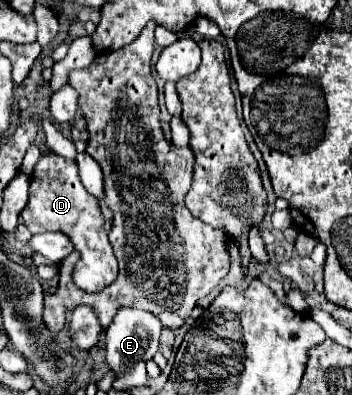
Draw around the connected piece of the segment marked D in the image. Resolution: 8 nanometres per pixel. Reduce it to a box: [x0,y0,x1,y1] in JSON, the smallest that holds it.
[22,154,118,292]

